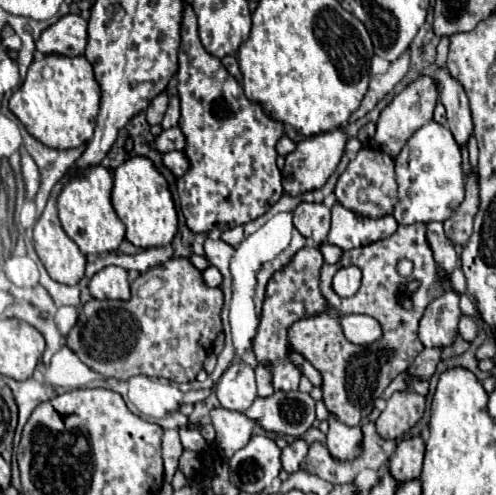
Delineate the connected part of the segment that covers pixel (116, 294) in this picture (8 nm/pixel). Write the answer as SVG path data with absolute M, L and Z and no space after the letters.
M106 266L90 280L90 294L96 300L128 300L130 280L128 272L118 266Z

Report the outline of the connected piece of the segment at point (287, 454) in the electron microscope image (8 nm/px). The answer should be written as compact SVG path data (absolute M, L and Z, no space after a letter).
M294 440L292 444L288 444L284 450L282 450L282 468L288 472L288 474L294 474L298 470L302 470L306 464L306 452L308 452L308 444L304 440Z

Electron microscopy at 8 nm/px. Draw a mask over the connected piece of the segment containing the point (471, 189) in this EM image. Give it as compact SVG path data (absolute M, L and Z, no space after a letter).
M470 172L466 176L466 198L464 202L452 212L452 216L444 222L446 236L454 244L466 244L470 234L472 234L472 220L478 212L480 204L480 186L478 186L478 174Z

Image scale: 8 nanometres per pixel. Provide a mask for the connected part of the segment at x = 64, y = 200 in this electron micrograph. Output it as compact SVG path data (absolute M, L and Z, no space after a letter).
M92 166L82 170L74 180L70 180L58 196L58 214L64 232L78 244L82 254L102 254L114 252L124 240L124 224L116 216L112 202L112 176L104 166Z

